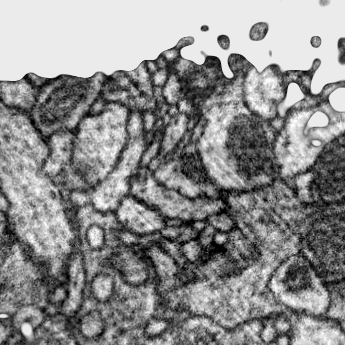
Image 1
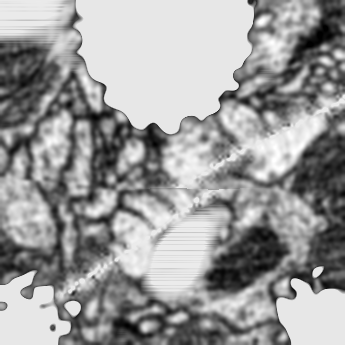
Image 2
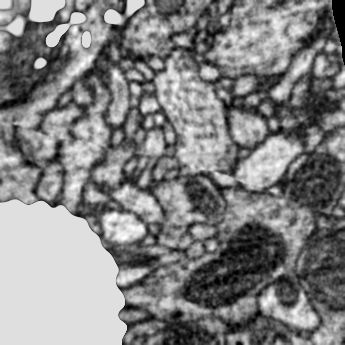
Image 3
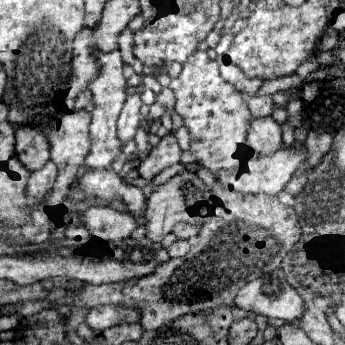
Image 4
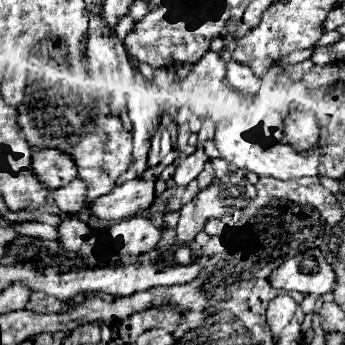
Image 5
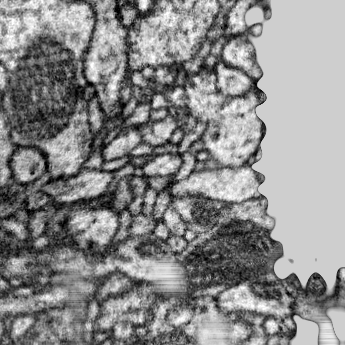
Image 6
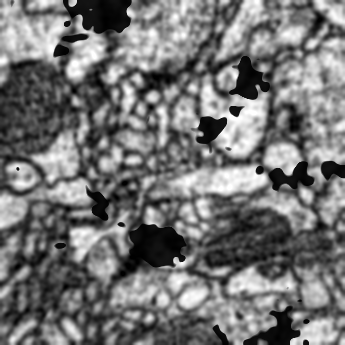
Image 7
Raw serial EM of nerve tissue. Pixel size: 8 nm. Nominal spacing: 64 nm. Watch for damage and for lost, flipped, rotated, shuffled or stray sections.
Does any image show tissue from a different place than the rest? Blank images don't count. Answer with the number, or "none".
none

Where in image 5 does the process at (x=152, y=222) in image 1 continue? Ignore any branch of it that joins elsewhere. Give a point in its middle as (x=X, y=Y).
(x=137, y=235)

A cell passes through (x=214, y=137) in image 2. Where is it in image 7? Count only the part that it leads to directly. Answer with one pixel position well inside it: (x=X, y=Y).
(x=238, y=124)

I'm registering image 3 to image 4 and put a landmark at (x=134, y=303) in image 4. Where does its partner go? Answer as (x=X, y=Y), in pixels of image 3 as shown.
(x=148, y=302)

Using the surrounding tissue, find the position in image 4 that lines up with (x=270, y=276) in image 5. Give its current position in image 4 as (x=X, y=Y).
(x=231, y=299)

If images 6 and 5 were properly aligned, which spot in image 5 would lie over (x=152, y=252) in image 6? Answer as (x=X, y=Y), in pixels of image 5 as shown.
(x=190, y=257)

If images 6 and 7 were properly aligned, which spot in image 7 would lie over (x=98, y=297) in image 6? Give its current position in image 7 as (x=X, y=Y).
(x=108, y=284)

